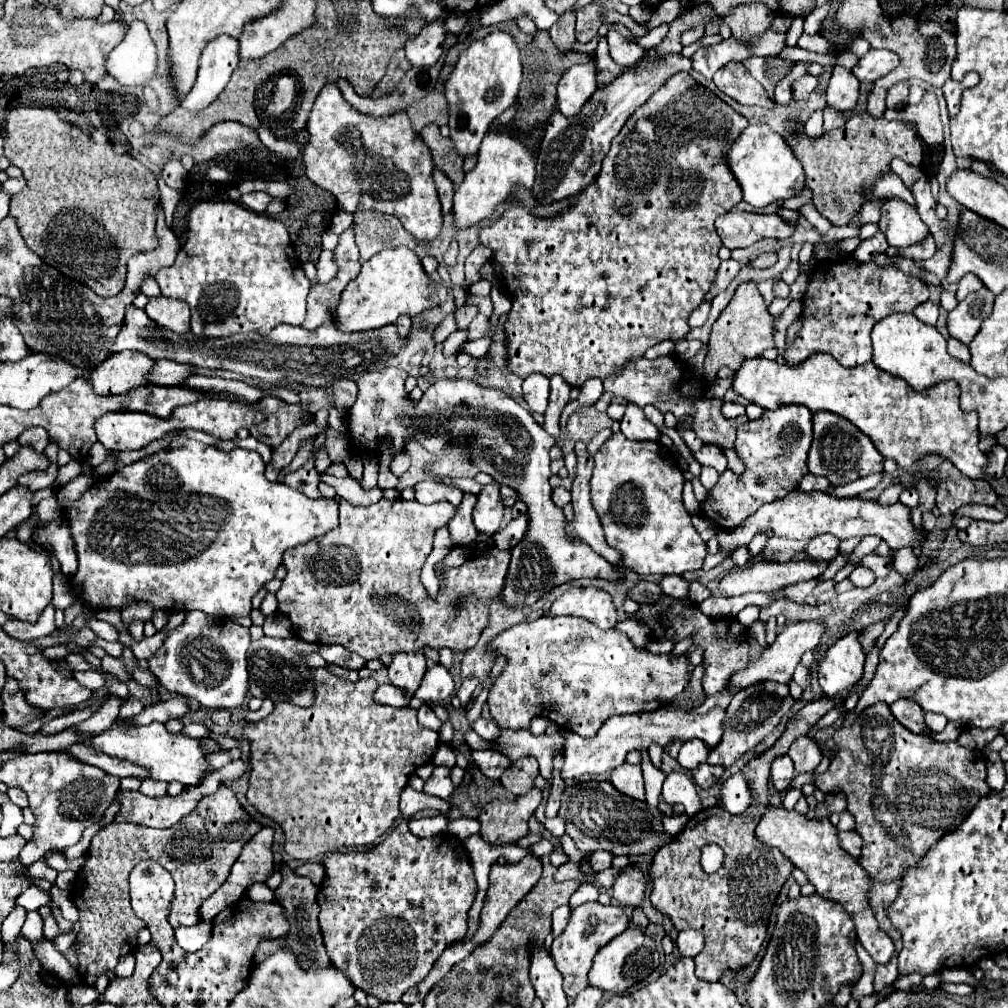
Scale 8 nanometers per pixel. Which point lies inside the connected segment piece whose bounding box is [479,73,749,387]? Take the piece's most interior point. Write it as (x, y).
(619, 270)

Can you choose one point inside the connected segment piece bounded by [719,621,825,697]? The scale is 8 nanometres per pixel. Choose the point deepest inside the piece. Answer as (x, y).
(777, 663)

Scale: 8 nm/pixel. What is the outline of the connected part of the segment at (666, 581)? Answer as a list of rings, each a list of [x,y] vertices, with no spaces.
[[[665,575],[661,581],[659,581],[659,587],[665,595],[671,595],[671,597],[687,597],[689,593],[689,581],[681,579],[679,575]]]

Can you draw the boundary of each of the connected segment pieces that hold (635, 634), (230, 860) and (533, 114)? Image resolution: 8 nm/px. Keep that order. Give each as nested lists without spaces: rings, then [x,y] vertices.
[[[629,619],[621,621],[619,625],[615,625],[615,631],[623,631],[623,635],[631,637],[633,645],[635,645],[635,647],[639,647],[639,649],[643,649],[643,647],[651,641],[649,629],[647,629],[645,625],[641,625],[641,623],[635,623],[633,619],[631,619],[631,621],[629,621]]]
[[[219,785],[219,789],[213,795],[203,797],[199,801],[199,805],[187,817],[183,817],[183,821],[179,821],[177,825],[173,825],[169,829],[153,829],[153,827],[145,827],[145,825],[131,825],[127,821],[113,821],[103,831],[99,831],[91,841],[87,861],[83,865],[83,871],[79,869],[75,889],[71,891],[71,899],[79,909],[79,925],[81,925],[77,939],[75,939],[75,953],[79,959],[77,969],[79,969],[81,981],[87,985],[93,985],[95,979],[105,969],[115,969],[121,955],[133,953],[137,949],[135,933],[139,929],[143,929],[145,923],[131,911],[127,877],[139,861],[155,859],[173,875],[175,899],[173,899],[169,921],[171,921],[173,929],[191,927],[191,925],[197,925],[203,921],[199,917],[199,905],[203,905],[205,897],[211,897],[211,893],[215,893],[215,889],[219,889],[219,885],[223,885],[223,881],[227,881],[227,877],[231,873],[231,865],[237,861],[239,853],[243,851],[243,845],[259,829],[261,829],[261,825],[249,817],[249,813],[237,801],[235,793],[227,785]]]
[[[507,21],[507,23],[497,23],[497,25],[489,25],[485,29],[479,31],[479,35],[487,35],[487,33],[493,33],[493,31],[505,31],[509,33],[515,43],[519,45],[521,49],[521,63],[523,63],[523,83],[521,83],[521,91],[519,91],[519,111],[517,115],[513,117],[511,125],[517,133],[525,133],[529,131],[537,121],[543,123],[549,119],[551,111],[555,109],[555,103],[557,103],[557,97],[555,97],[555,87],[557,87],[557,81],[561,77],[561,73],[577,63],[577,61],[583,61],[581,55],[569,55],[565,61],[559,59],[559,49],[553,45],[551,41],[551,35],[549,31],[537,31],[537,35],[523,35],[523,31],[517,27],[515,21]]]

